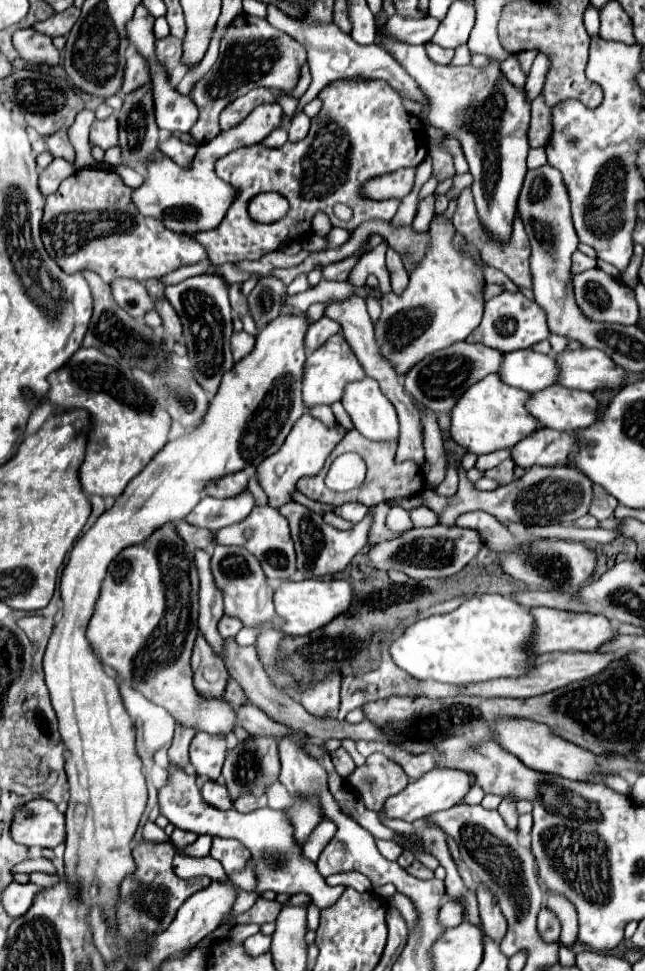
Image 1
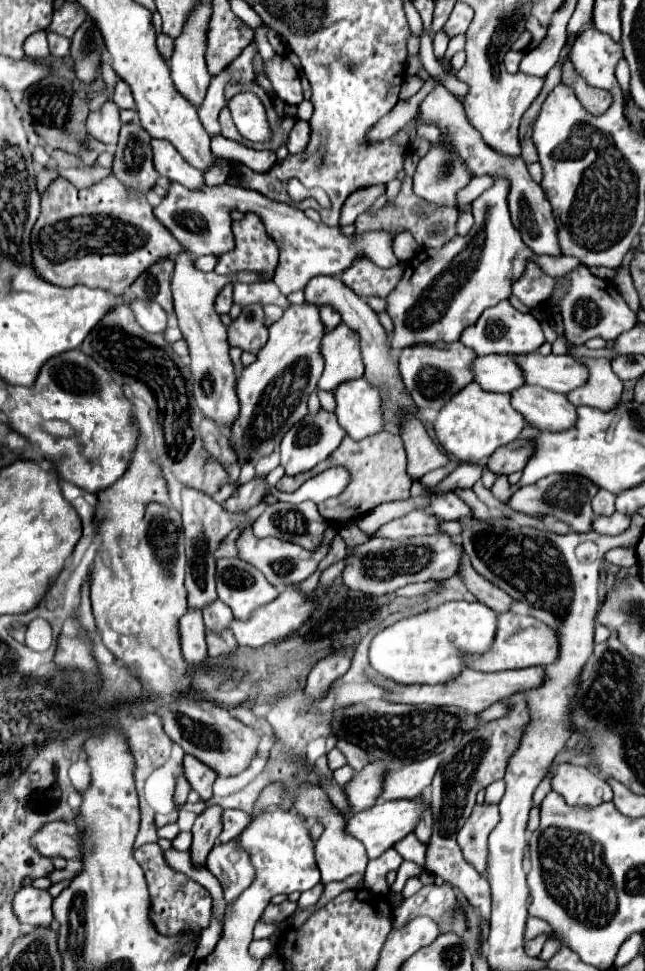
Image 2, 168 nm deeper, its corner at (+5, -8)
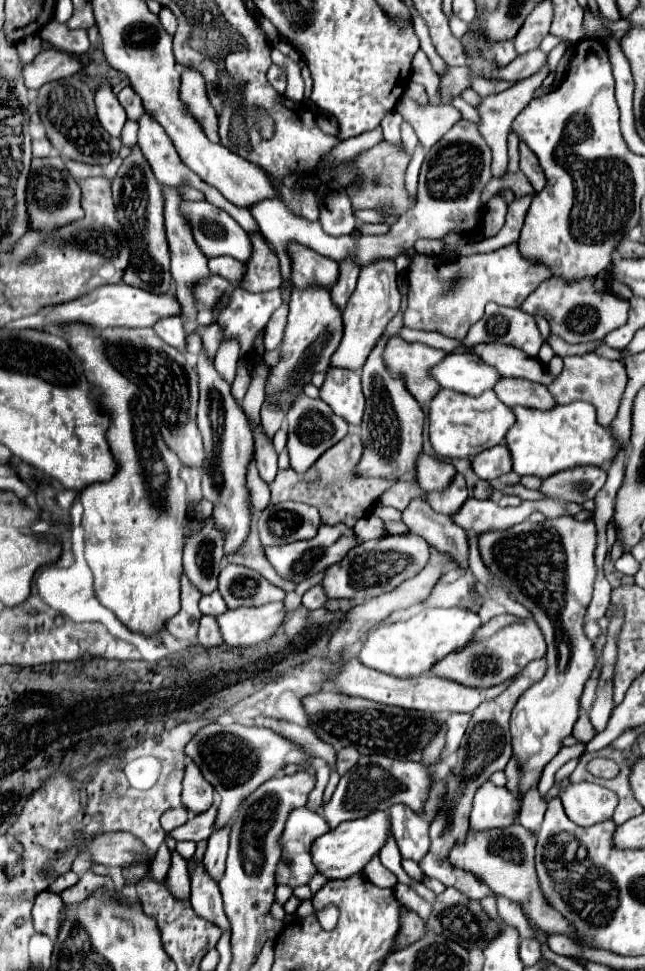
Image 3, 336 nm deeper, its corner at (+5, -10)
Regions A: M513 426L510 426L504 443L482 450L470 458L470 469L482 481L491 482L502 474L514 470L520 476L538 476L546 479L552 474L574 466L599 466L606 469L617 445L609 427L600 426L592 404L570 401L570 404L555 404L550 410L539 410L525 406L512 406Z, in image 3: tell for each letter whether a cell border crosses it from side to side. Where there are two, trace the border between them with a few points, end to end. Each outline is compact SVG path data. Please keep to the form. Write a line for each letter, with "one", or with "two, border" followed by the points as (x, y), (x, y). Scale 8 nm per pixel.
A: two, border (504, 443), (511, 460), (512, 469)

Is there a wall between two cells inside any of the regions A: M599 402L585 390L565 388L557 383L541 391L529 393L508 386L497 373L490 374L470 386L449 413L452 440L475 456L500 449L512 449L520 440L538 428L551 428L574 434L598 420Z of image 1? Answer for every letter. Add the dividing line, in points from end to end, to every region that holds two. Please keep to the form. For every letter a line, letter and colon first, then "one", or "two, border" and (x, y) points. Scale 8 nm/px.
A: two, border (530, 393), (524, 406), (537, 419), (540, 427)

